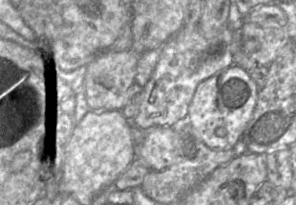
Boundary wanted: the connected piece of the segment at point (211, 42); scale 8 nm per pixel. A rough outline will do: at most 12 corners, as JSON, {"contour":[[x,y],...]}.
{"contour":[[231,23],[165,43],[132,124],[186,119],[198,84],[234,65]]}

